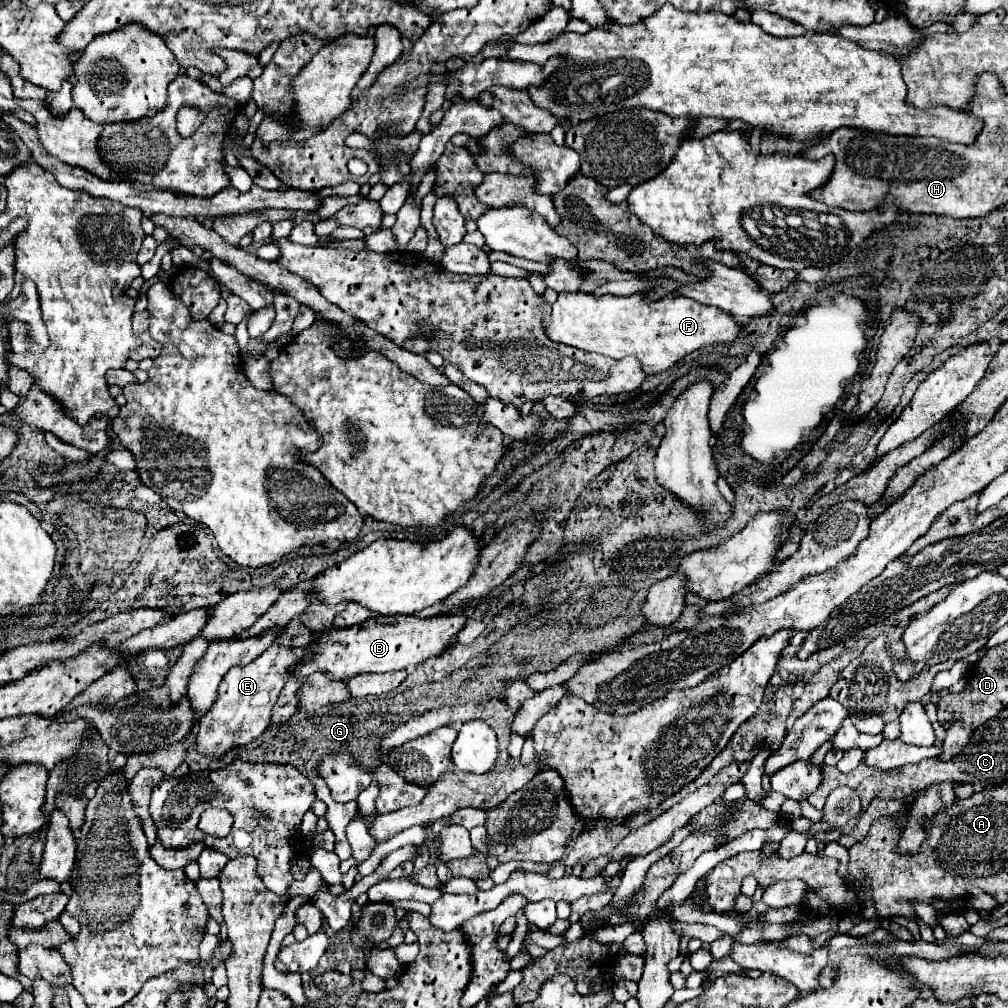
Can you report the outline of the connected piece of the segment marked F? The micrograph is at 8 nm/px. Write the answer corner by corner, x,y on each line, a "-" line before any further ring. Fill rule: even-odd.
560,294
552,304
552,320
546,324
546,334
552,342
614,360
636,356
646,374
660,374
704,346
732,344
740,330
740,324
724,310
704,306
680,294
668,294
658,302
646,302
642,294
598,298
592,294

